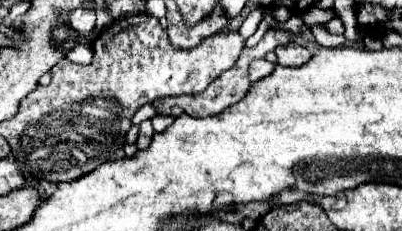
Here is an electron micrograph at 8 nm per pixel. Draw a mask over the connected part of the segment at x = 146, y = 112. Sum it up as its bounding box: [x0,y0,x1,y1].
[131,104,156,125]

